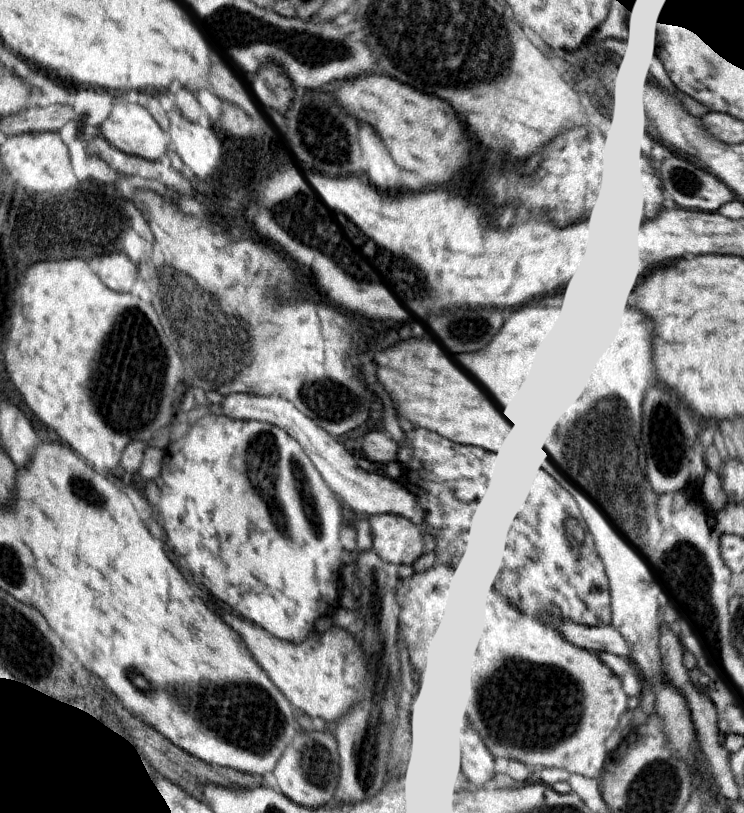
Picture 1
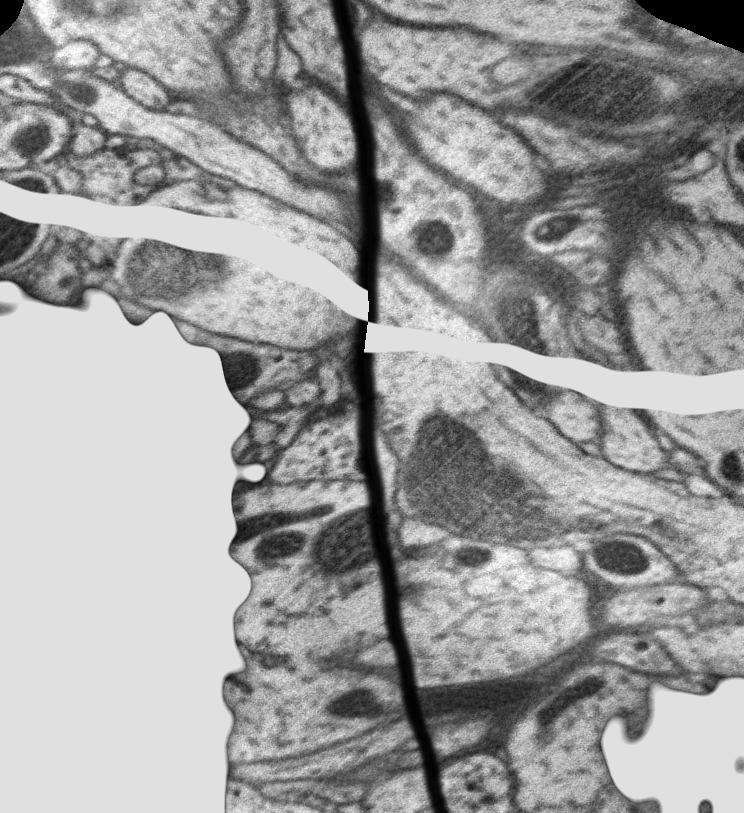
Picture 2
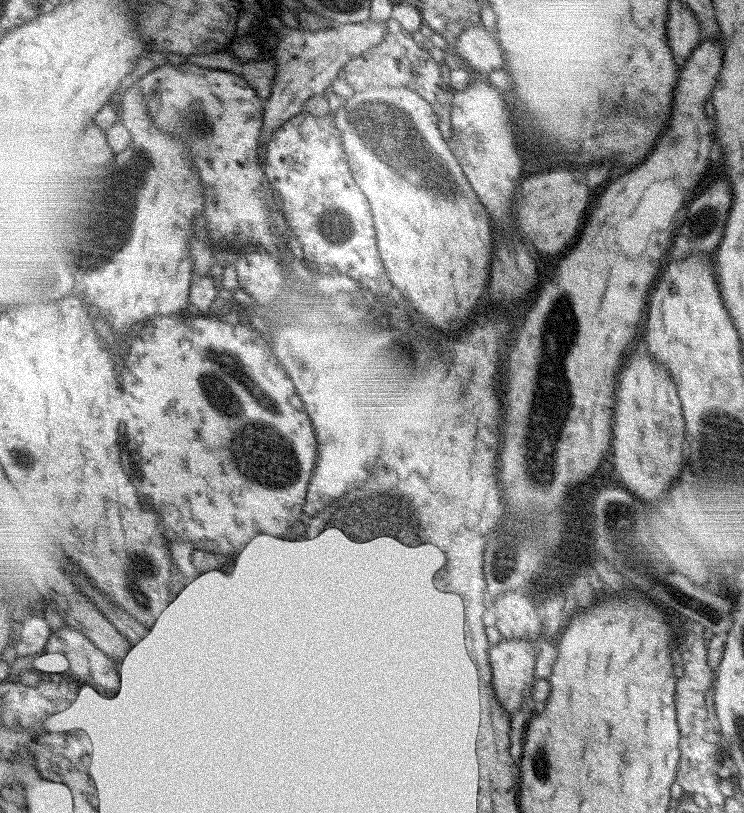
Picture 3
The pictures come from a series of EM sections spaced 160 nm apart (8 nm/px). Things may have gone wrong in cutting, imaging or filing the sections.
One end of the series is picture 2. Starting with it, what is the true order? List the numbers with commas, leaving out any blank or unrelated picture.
2, 3, 1

